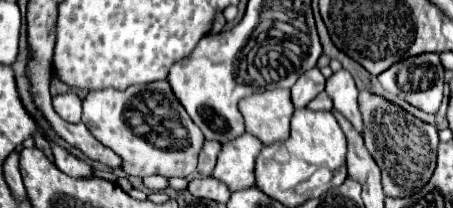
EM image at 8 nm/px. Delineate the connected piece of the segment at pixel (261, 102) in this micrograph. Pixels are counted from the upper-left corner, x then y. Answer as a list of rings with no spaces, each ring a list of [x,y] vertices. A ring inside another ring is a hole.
[[[290,90],[252,94],[240,100],[240,112],[246,132],[266,146],[290,136],[290,118],[294,114]]]

